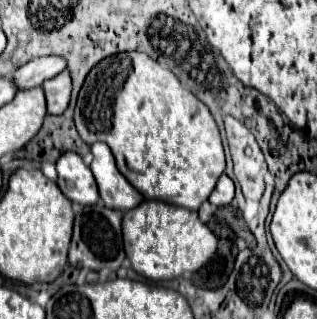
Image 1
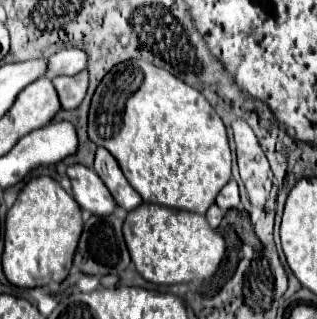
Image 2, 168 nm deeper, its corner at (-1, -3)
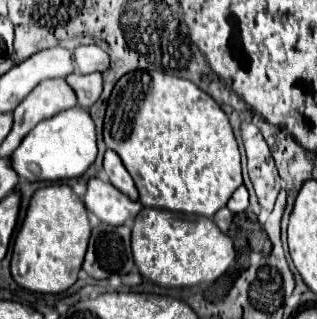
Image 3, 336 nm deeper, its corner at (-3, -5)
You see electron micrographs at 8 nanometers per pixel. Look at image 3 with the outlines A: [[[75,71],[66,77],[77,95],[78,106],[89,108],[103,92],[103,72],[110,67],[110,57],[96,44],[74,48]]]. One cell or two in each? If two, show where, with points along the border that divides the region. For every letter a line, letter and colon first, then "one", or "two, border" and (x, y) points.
A: two, border (74, 72), (86, 74), (100, 71), (102, 73)

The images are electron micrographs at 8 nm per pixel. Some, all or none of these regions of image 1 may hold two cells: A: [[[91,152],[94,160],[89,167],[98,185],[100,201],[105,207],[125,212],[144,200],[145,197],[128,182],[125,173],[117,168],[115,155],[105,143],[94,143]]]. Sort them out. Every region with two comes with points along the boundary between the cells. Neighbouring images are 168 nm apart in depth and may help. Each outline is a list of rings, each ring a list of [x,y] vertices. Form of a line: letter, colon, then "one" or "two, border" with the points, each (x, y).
A: one

